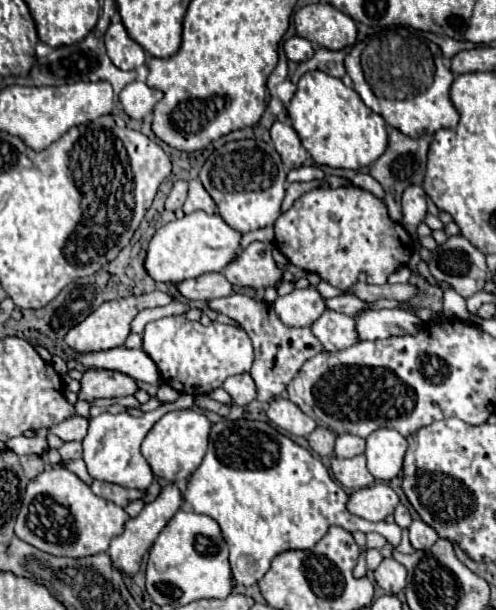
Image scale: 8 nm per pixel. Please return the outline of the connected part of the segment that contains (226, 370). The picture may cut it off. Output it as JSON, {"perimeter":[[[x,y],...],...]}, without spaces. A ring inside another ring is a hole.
{"perimeter":[[[183,315],[149,321],[143,331],[143,351],[155,361],[161,379],[167,385],[193,397],[211,393],[221,387],[227,377],[249,371],[253,363],[253,345],[241,329],[221,325],[219,321],[205,327]]]}

